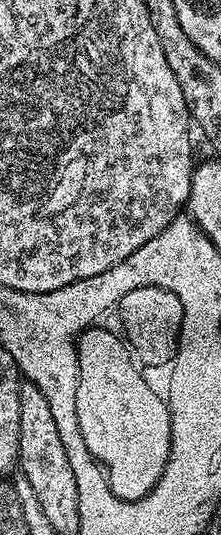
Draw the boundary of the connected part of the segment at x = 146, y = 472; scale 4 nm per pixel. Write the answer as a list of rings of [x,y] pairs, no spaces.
[[[92,327],[81,334],[77,344],[79,347],[77,423],[81,427],[85,447],[88,454],[105,470],[105,480],[107,486],[111,488],[111,493],[123,501],[136,501],[149,495],[149,491],[153,491],[169,459],[171,437],[167,433],[165,407],[159,404],[150,390],[143,385],[143,381],[140,381],[139,374],[135,373],[131,362],[127,360],[123,346],[119,345],[115,338],[108,336],[107,333],[98,333]]]

